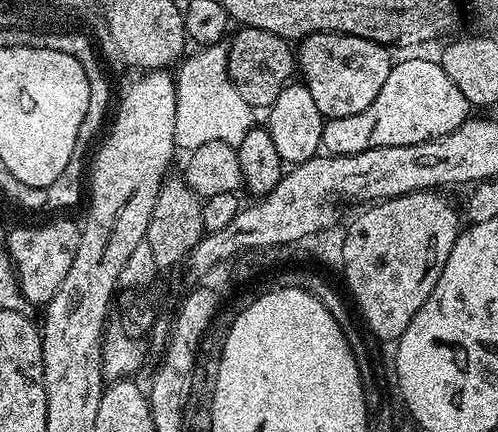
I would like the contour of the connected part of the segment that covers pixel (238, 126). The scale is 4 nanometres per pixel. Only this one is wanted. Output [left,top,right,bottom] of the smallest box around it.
[174,45,257,151]

